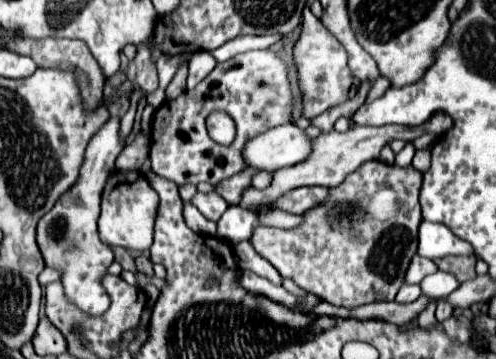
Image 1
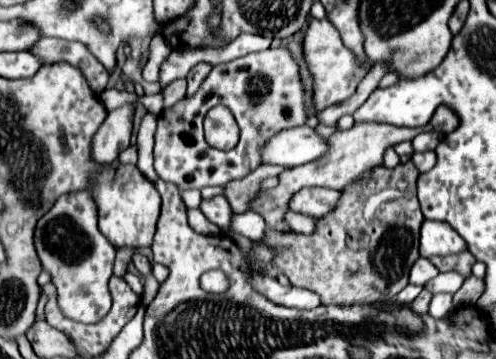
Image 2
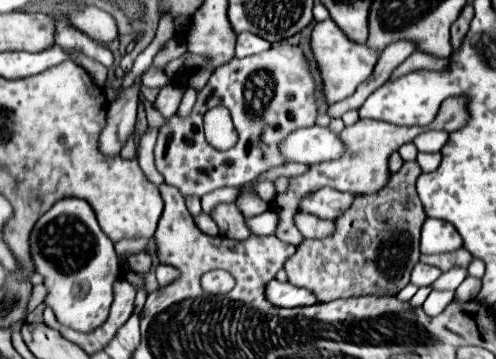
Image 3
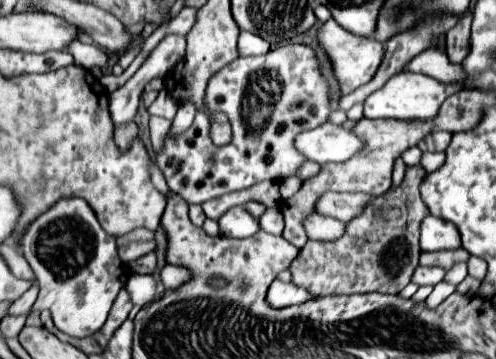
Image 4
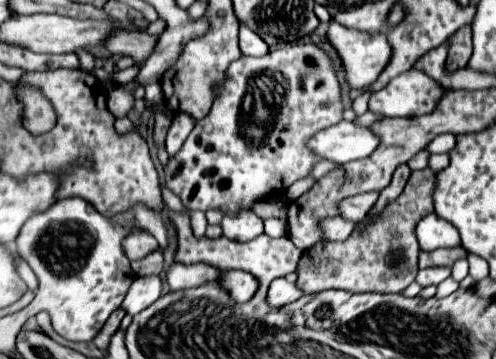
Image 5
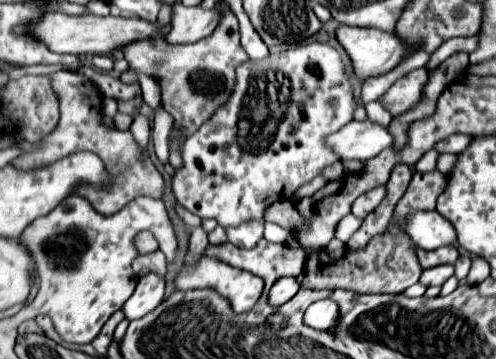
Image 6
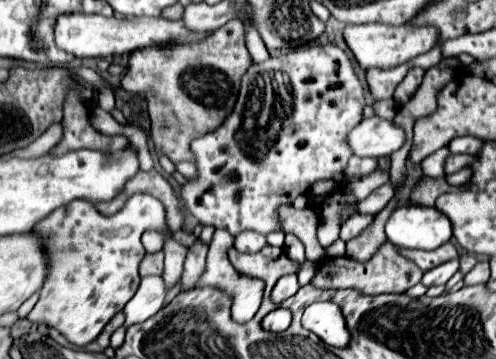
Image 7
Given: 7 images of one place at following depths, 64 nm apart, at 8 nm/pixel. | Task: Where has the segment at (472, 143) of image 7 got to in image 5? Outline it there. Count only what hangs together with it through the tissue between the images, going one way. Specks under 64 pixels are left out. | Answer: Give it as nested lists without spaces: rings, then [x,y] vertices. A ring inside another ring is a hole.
[[[442,134],[436,136],[426,150],[430,150],[432,154],[442,154],[442,152],[452,152],[452,148],[456,146],[456,136],[454,134]]]

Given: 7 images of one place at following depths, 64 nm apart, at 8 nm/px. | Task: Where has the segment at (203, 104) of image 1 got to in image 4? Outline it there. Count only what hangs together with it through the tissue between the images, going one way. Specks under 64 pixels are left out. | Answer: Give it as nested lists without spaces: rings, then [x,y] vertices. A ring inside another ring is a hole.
[[[288,44],[282,48],[274,48],[264,56],[236,58],[220,72],[216,72],[216,76],[212,76],[212,80],[208,82],[206,88],[208,114],[198,112],[190,130],[184,132],[176,142],[166,138],[162,154],[156,156],[158,168],[162,170],[168,188],[174,194],[182,196],[186,204],[204,204],[228,192],[248,190],[264,180],[282,182],[290,176],[296,176],[300,166],[306,162],[304,156],[296,152],[294,146],[296,136],[300,132],[326,124],[330,118],[330,104],[332,104],[330,84],[322,74],[322,66],[320,60],[316,58],[316,52],[308,44]],[[216,112],[224,112],[232,126],[232,140],[224,146],[214,144],[210,138],[210,126],[212,126],[210,114]]]

